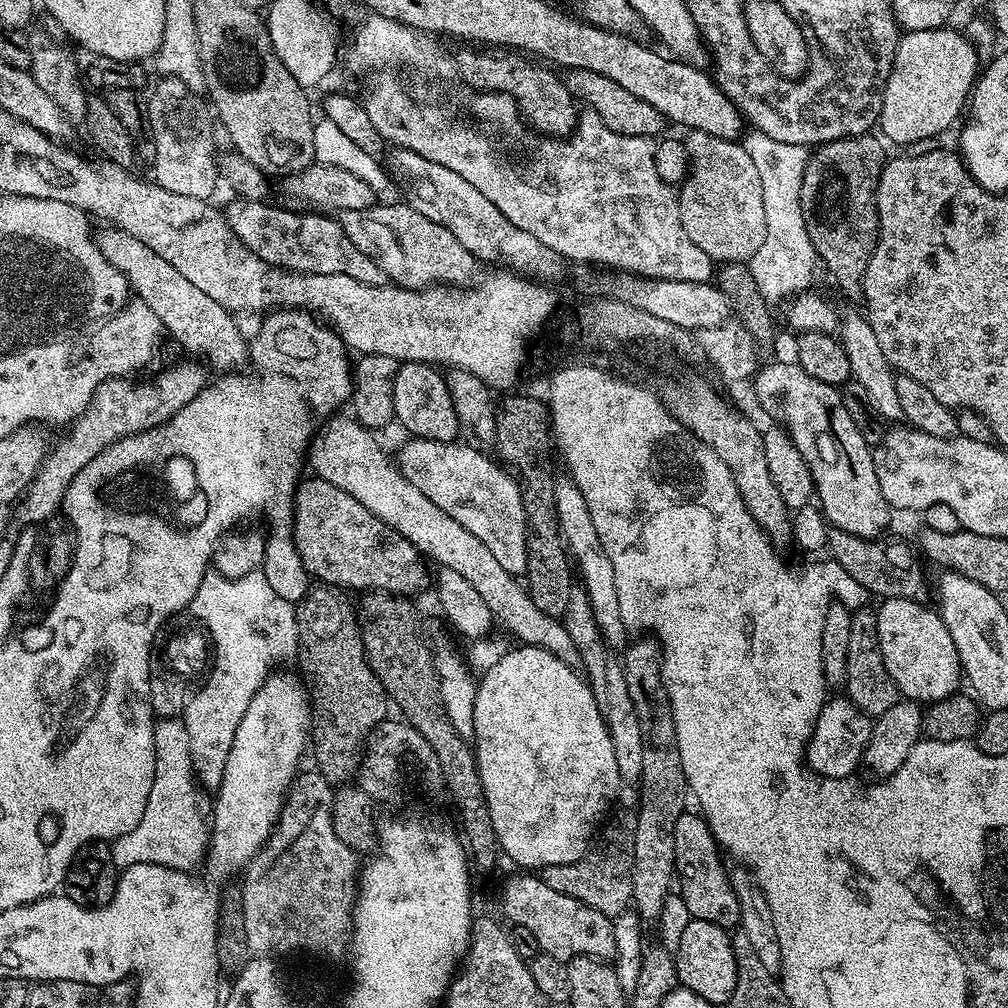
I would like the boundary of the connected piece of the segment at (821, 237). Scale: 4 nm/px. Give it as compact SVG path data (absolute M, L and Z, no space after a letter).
M865 134L862 136L848 136L845 140L831 140L828 144L819 145L809 155L806 166L802 170L802 190L800 191L800 201L802 202L802 222L806 222L806 234L810 234L810 242L814 246L817 257L828 267L830 275L836 279L836 284L840 287L840 292L850 299L859 301L864 295L864 275L866 266L870 262L872 252L876 248L876 237L880 231L880 223L876 220L876 184L880 180L880 171L884 169L886 155L884 156L885 145L879 139L875 140L875 135Z

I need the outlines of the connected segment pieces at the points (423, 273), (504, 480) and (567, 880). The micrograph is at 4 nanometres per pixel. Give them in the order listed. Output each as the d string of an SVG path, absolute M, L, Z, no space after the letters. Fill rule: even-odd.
M400 202L396 208L396 217L389 224L376 216L368 215L372 214L367 211L350 210L339 213L338 219L346 238L350 238L350 242L354 242L354 246L358 246L362 254L371 258L393 285L413 290L427 290L433 286L468 286L477 279L478 261L470 254L470 250L466 250L466 246L462 246L462 242L458 242L458 238L450 234L450 230L438 226L438 222L430 222L430 218L418 214L408 207L407 203Z
M419 438L405 441L398 459L400 473L418 486L434 506L450 514L454 522L466 526L466 530L470 530L470 534L474 534L474 538L498 558L502 570L511 576L523 577L528 567L529 530L519 483L495 459L487 460L489 457L485 453L469 448L463 442Z
M631 835L598 844L589 847L584 856L578 858L578 862L566 862L562 866L546 866L539 869L538 875L546 886L550 886L550 890L558 890L558 894L566 894L566 898L574 898L590 906L590 910L598 910L615 918L629 911L633 903L632 871L636 845Z

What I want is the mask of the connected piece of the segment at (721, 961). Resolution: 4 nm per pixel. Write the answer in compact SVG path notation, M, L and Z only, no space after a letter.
M689 919L686 930L674 950L676 979L698 998L706 998L713 1006L727 1005L736 985L736 959L732 949L732 936L714 922Z

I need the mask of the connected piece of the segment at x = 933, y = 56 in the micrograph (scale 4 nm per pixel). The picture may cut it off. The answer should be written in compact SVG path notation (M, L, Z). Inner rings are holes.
M951 27L904 32L901 35L890 78L884 87L884 101L878 121L879 131L884 131L885 141L893 140L896 144L916 144L919 140L928 140L939 132L944 132L965 111L970 100L970 93L978 79L978 57L976 47L959 31L951 32Z

